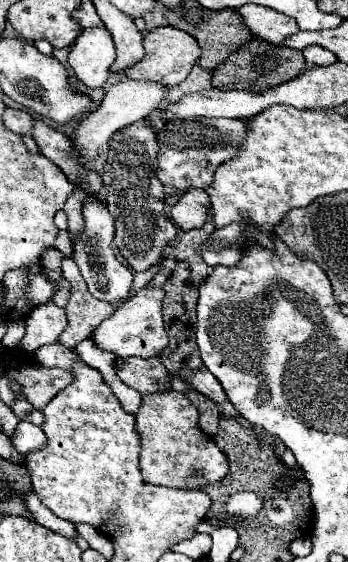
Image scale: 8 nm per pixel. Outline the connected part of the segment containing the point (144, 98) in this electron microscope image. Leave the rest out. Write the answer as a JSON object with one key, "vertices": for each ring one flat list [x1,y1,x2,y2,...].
{"vertices":[[120,79,118,83,110,85,106,89,106,95,104,95,104,101,102,105,86,115,80,125,76,127,76,141,74,141,74,149,76,149,76,155,82,159,82,161,92,161,98,157,100,153,100,147,108,143,108,137,114,135,116,131,124,129,126,125,132,125,136,121,142,121,142,119,148,119,150,115,154,113,160,113,160,105,164,103,166,95,168,95,168,87,160,85,160,83,152,83,152,81,132,81,132,79]]}

